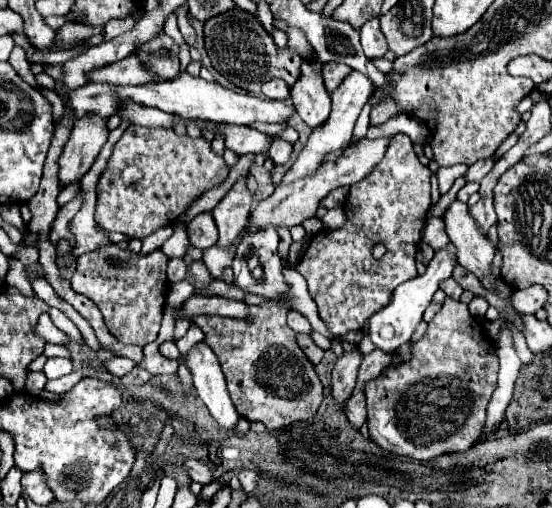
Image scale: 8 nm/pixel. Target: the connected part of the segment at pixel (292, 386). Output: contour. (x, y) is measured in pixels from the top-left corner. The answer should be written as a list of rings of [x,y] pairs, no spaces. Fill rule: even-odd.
[[[281,303],[253,305],[249,307],[251,323],[217,315],[193,317],[193,323],[205,333],[205,343],[219,359],[237,413],[249,421],[261,421],[267,429],[309,421],[323,401],[323,385],[315,365],[299,349],[293,329],[285,323],[287,311]]]

